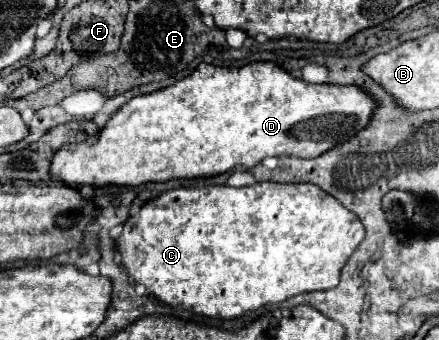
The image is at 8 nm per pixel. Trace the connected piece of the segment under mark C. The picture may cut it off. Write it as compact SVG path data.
M260 182L246 188L228 188L228 186L206 186L206 188L194 188L194 190L168 190L160 196L144 202L138 210L130 212L128 220L122 226L122 234L114 238L116 250L120 254L120 264L126 268L128 276L134 284L146 286L146 290L158 298L162 304L174 308L174 310L188 310L194 314L202 314L208 318L238 318L248 310L256 310L268 304L280 304L290 296L314 292L314 290L330 290L340 280L340 270L346 264L348 256L354 252L354 248L364 238L364 226L358 220L356 214L346 210L336 198L326 194L322 188L314 184L276 184L276 182Z

